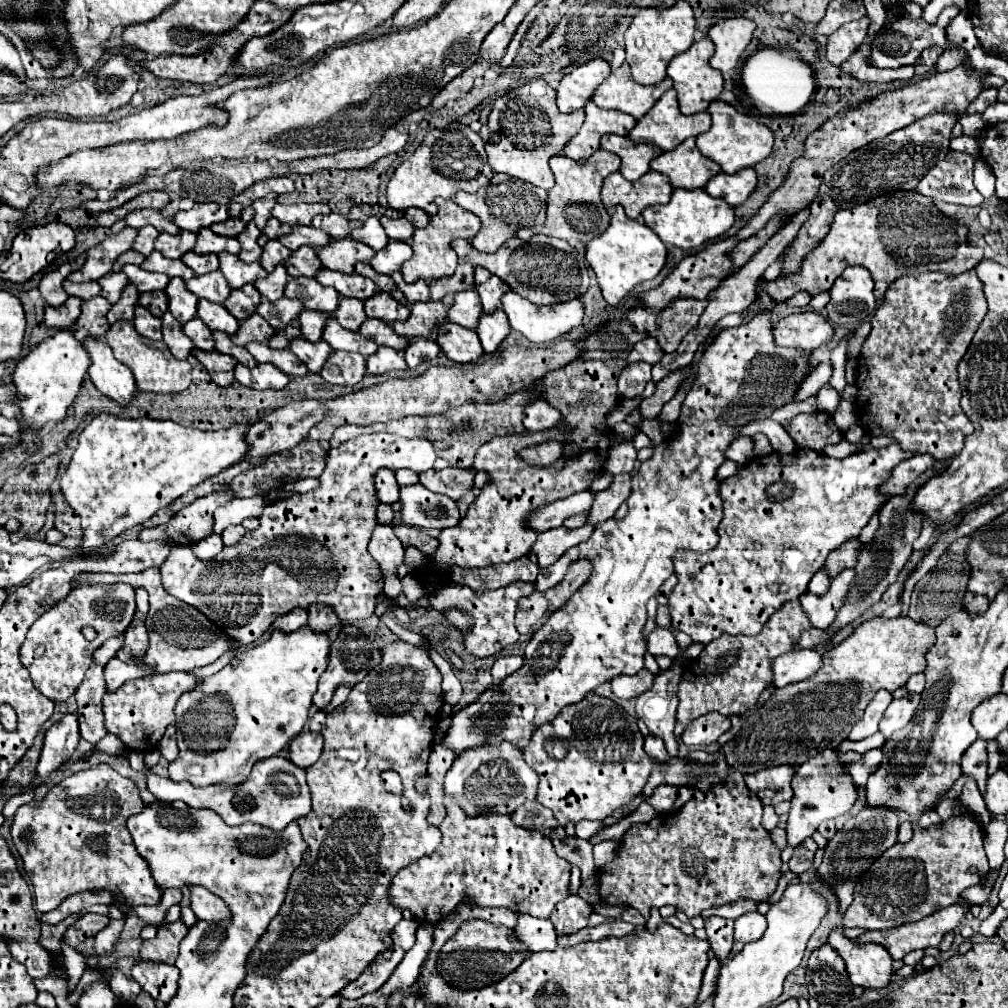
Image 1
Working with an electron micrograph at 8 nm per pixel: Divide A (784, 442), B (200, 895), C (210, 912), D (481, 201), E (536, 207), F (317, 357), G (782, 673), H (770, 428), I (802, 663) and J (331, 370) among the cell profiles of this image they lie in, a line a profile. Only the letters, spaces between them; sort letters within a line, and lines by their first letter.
A H
B C
D E
F
G I
J

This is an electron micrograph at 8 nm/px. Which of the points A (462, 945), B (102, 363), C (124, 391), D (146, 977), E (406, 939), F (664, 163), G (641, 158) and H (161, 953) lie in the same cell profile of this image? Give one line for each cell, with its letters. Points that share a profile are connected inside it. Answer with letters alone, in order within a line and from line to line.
A
B C
D
E
F
G
H

